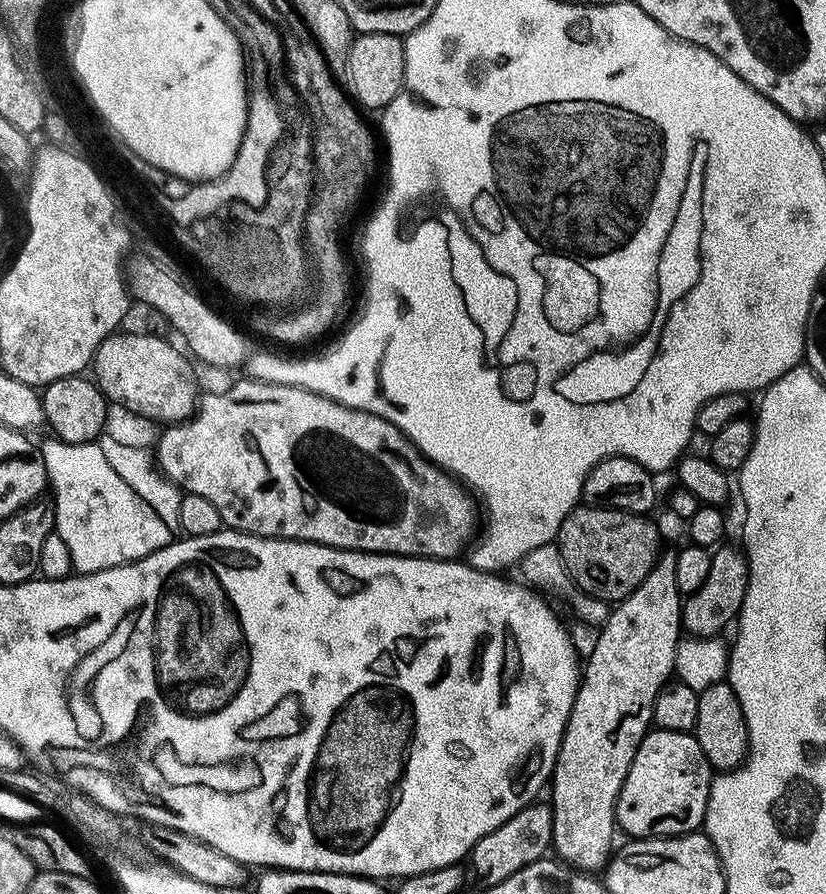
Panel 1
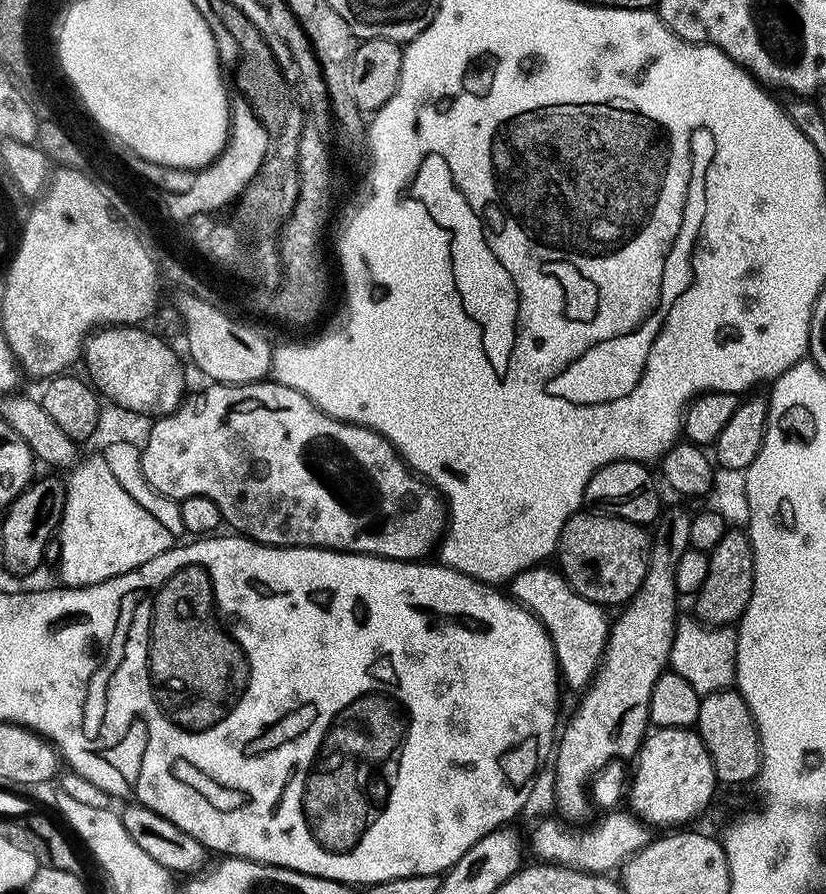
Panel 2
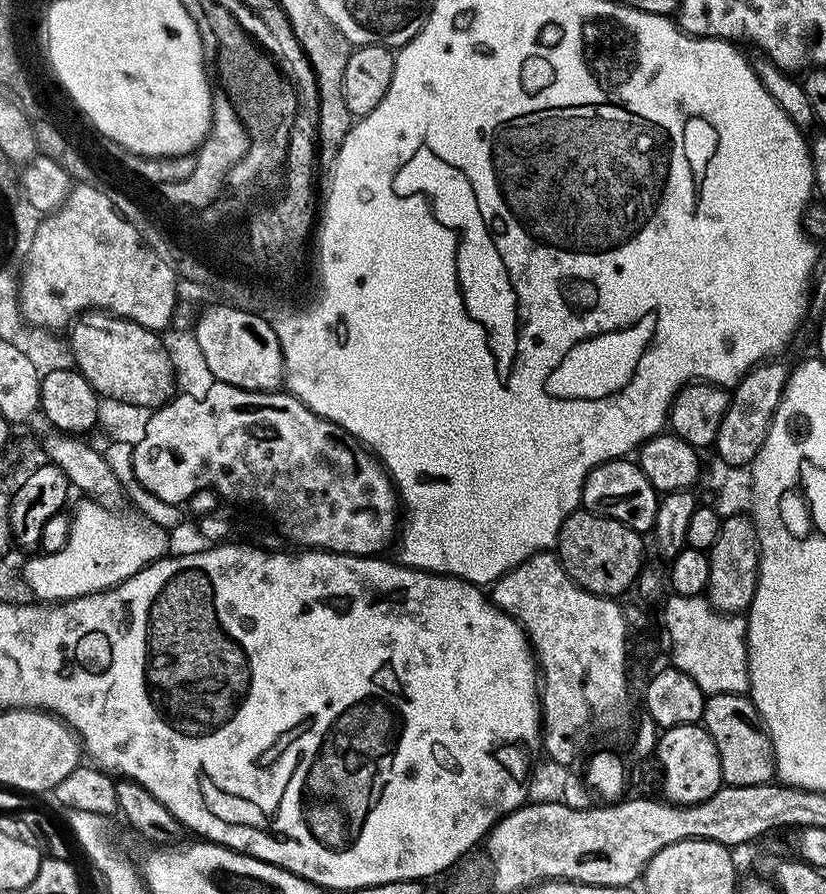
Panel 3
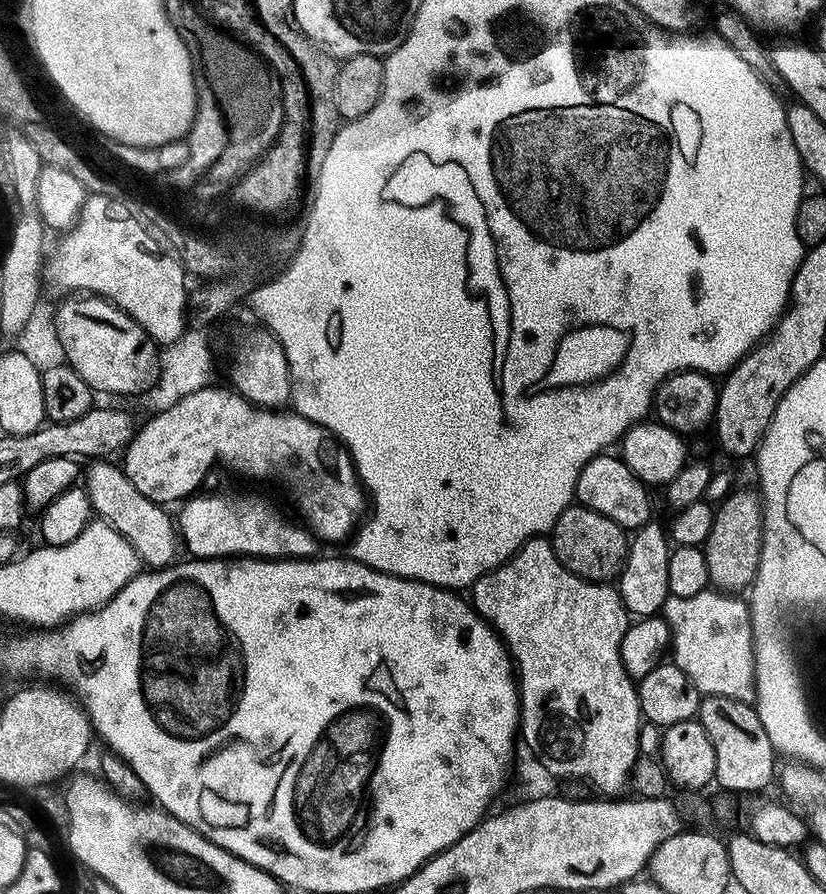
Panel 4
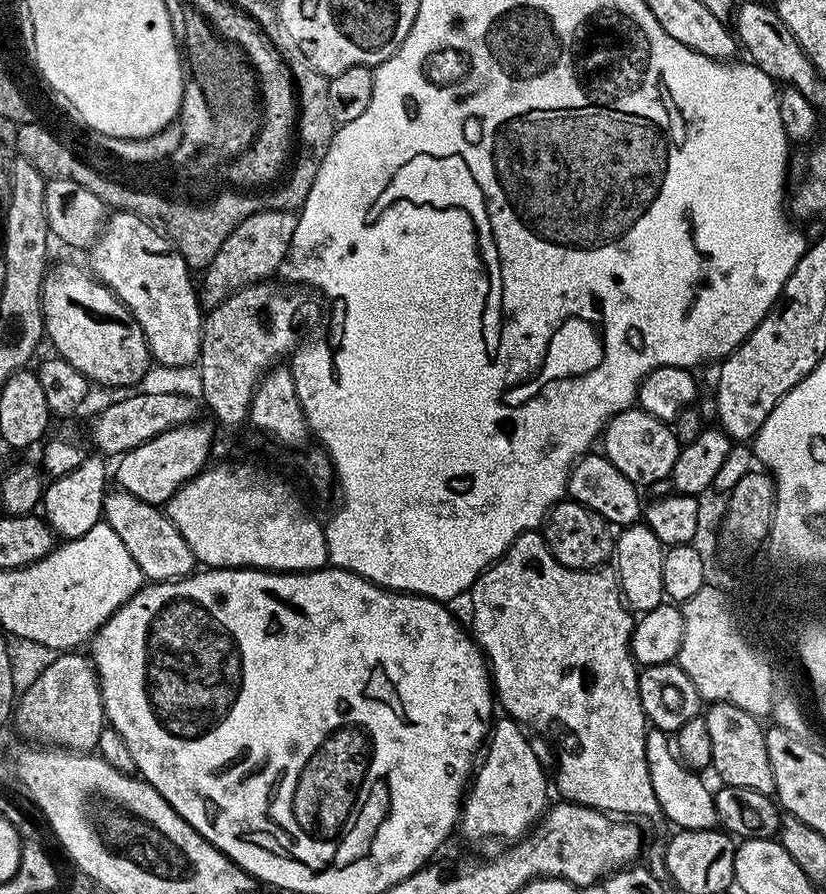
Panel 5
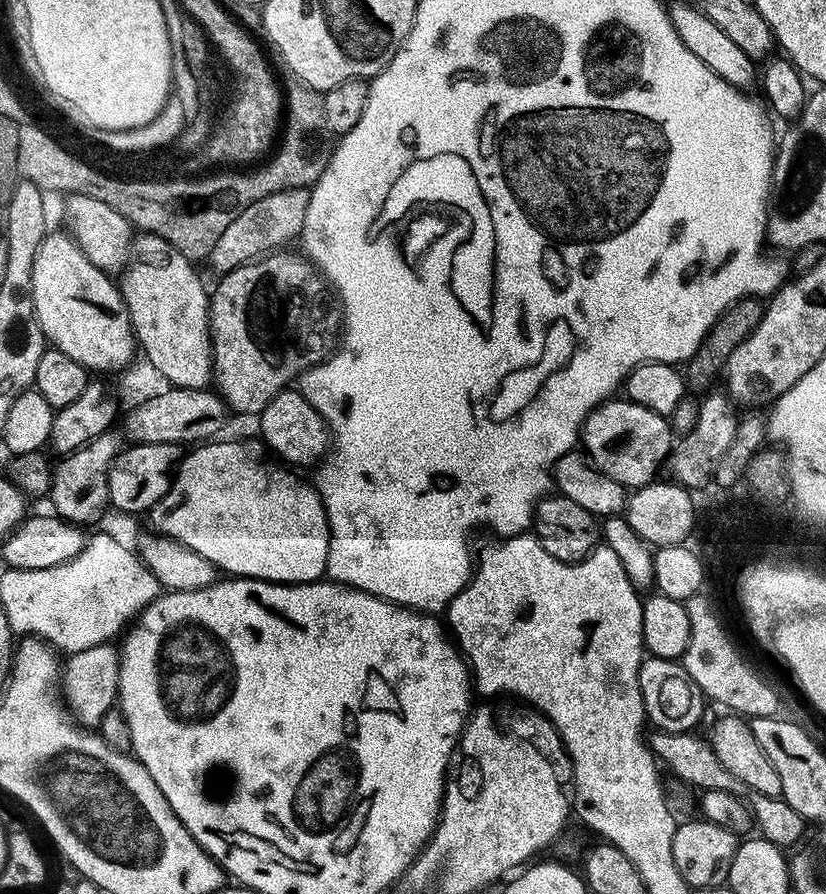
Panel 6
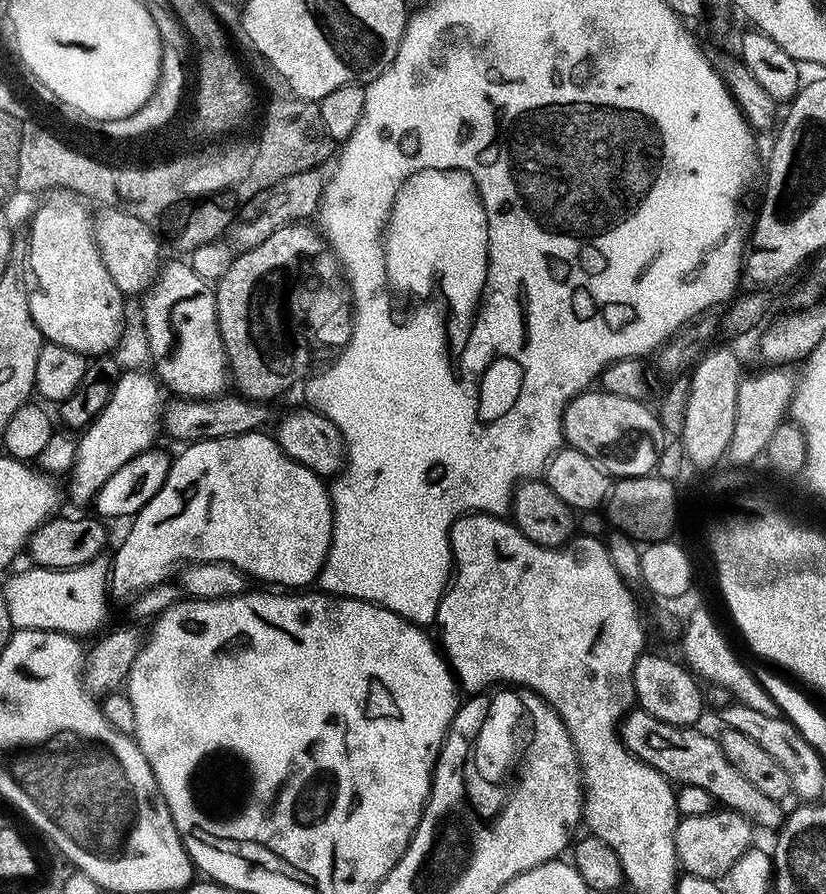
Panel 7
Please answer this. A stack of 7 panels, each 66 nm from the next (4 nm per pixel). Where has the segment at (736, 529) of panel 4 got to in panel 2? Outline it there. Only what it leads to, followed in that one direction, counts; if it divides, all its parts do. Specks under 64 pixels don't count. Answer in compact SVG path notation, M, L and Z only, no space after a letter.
M729 530L714 546L714 550L708 553L708 569L706 570L706 582L702 582L700 591L695 593L696 600L695 615L706 625L711 626L732 626L743 616L746 606L750 602L750 594L754 590L754 553L752 553L752 543L748 540L747 531Z

